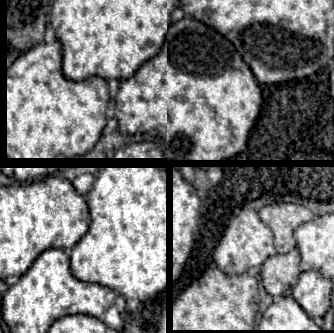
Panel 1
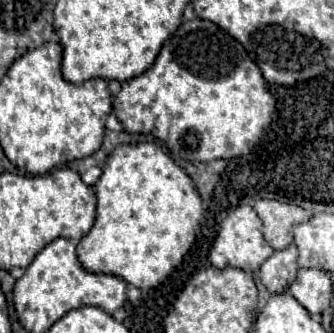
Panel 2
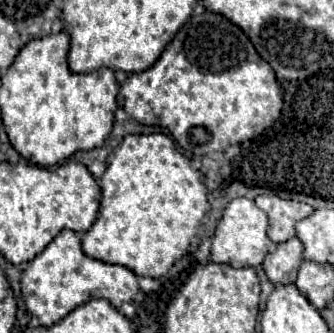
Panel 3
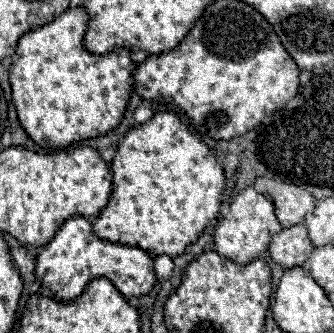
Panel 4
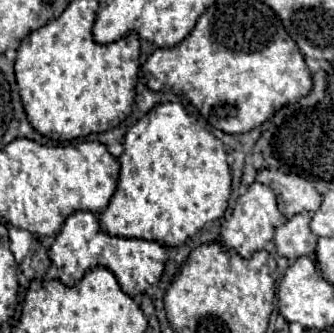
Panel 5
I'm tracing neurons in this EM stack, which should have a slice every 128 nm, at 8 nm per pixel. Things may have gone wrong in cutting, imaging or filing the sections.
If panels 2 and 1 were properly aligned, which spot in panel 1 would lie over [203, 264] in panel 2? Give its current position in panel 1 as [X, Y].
[209, 260]

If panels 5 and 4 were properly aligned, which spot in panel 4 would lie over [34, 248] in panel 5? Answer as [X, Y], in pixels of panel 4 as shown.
[34, 248]

